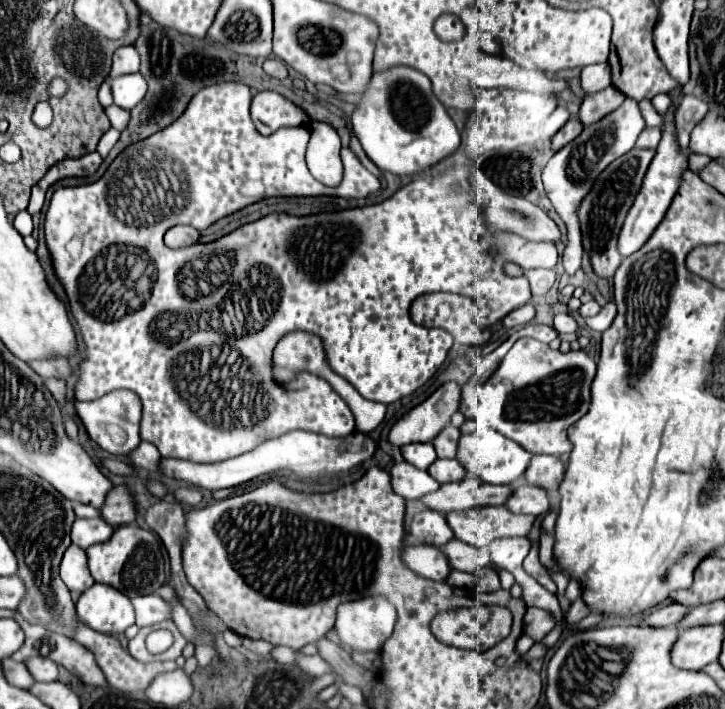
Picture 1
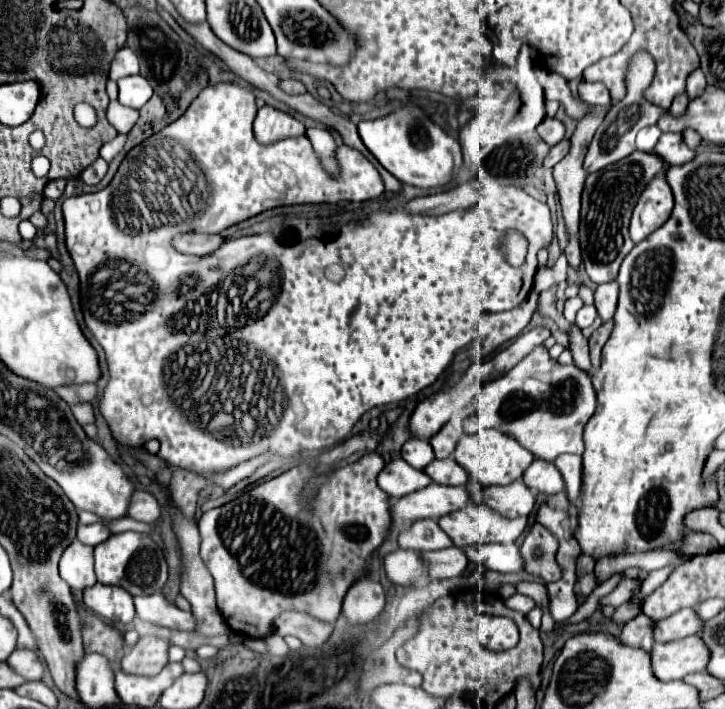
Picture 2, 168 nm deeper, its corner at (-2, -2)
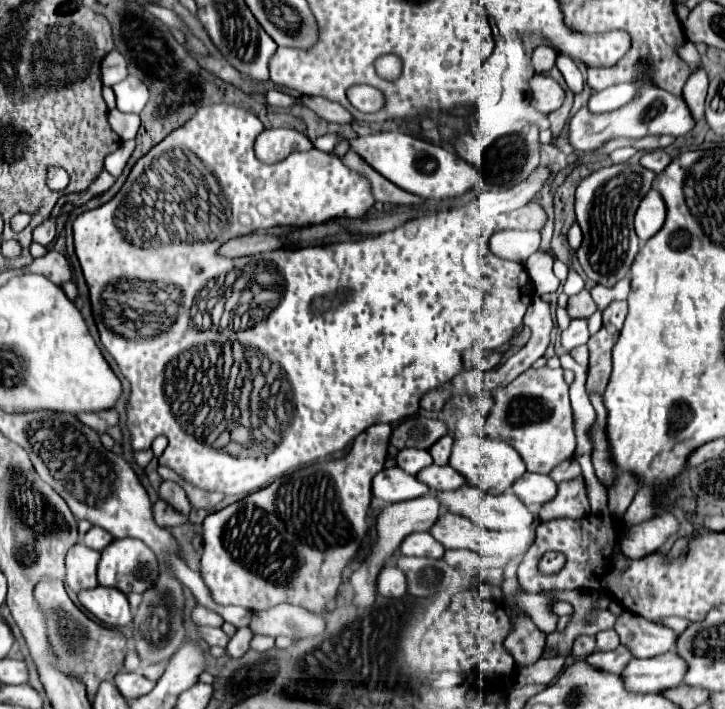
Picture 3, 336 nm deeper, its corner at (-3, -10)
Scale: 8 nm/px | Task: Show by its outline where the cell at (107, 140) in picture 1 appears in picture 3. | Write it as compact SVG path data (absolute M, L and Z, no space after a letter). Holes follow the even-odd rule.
M134 140L122 142L122 146L120 146L116 152L112 152L112 154L106 156L106 170L108 170L114 178L118 178L118 176L122 174L124 166L126 166L128 158L132 156L132 152L134 152Z

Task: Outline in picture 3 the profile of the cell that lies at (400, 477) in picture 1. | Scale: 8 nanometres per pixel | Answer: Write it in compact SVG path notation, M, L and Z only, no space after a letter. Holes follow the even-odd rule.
M398 466L380 470L372 480L372 496L377 498L384 508L392 502L404 502L404 500L420 498L428 492L430 492L430 488L424 482L406 474Z

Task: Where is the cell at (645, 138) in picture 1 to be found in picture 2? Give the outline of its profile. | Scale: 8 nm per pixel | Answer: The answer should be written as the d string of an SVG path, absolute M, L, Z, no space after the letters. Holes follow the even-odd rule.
M649 126L649 128L643 128L639 134L637 134L637 150L645 150L645 152L653 152L653 146L659 142L659 136L663 132L657 128L657 126Z

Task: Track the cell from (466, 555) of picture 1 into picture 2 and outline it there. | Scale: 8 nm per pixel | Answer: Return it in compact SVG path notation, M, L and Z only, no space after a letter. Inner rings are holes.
M449 546L449 548L437 550L437 552L425 552L423 558L425 558L425 562L429 562L429 576L433 580L455 578L469 564L469 558L465 558L465 552L457 546Z

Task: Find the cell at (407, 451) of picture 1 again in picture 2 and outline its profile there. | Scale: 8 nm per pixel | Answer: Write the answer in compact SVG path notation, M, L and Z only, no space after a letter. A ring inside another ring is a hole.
M409 438L401 448L401 458L417 470L425 470L425 466L435 460L435 452L427 440Z

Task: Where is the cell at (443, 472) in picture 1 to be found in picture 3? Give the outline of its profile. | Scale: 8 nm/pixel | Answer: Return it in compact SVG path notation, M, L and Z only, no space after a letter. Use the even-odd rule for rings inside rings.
M430 464L426 470L418 472L416 478L420 482L424 482L426 486L430 486L430 490L456 490L462 484L466 484L466 480L462 478L462 474L458 474L454 468L450 466L438 466L438 464Z

